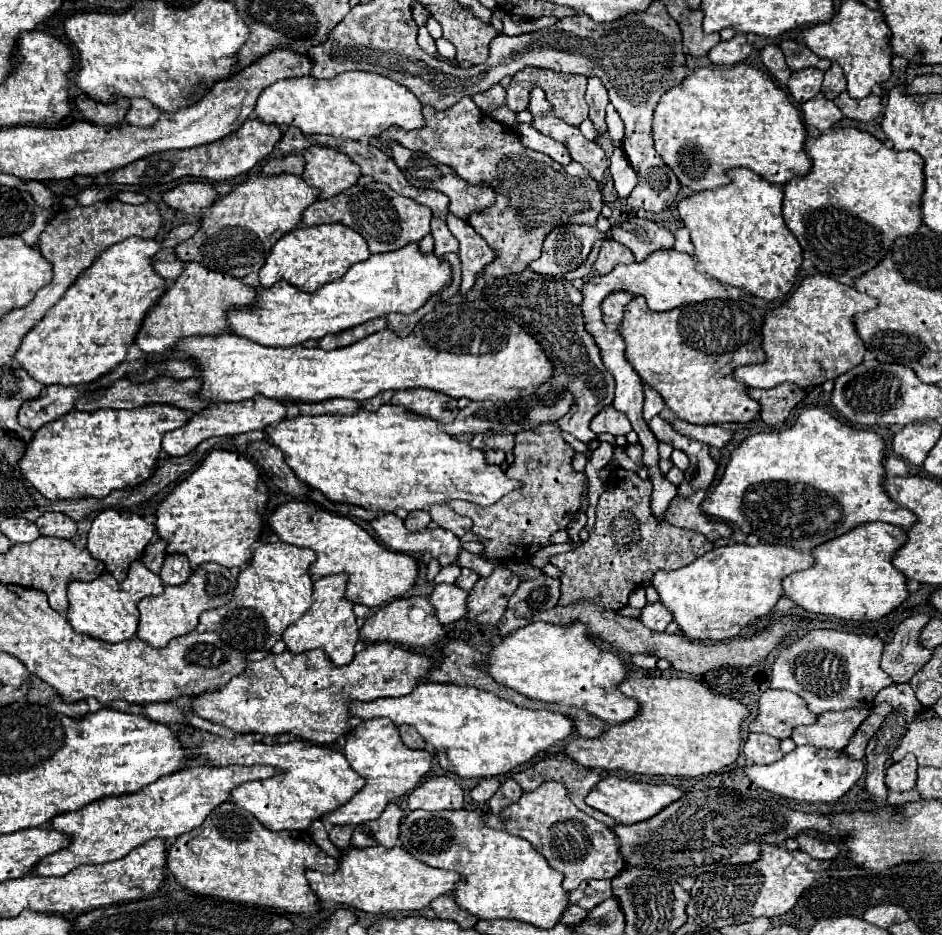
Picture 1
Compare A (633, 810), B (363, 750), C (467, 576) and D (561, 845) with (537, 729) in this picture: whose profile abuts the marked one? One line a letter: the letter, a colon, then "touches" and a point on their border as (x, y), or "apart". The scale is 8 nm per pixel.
A: apart
B: touches (384, 717)
C: apart
D: apart

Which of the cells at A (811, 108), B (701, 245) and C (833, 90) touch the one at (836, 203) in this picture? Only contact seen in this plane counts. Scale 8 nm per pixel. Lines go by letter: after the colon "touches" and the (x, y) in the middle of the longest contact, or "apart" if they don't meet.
A: touches (828, 130)
B: touches (787, 225)
C: apart

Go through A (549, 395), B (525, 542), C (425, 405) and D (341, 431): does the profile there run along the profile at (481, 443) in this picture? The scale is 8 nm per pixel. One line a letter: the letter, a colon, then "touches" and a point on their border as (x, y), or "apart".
A: touches (495, 432)
B: touches (514, 443)
C: apart
D: touches (477, 448)

